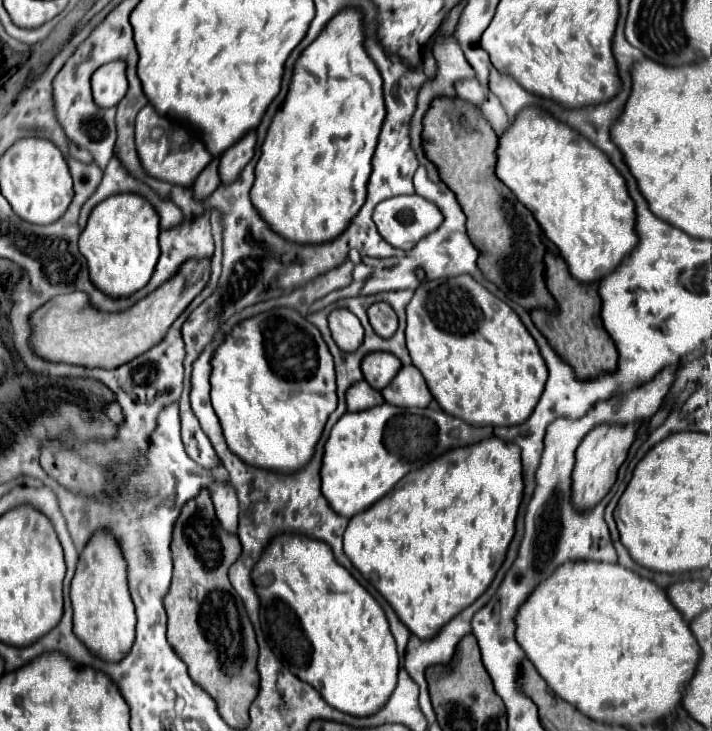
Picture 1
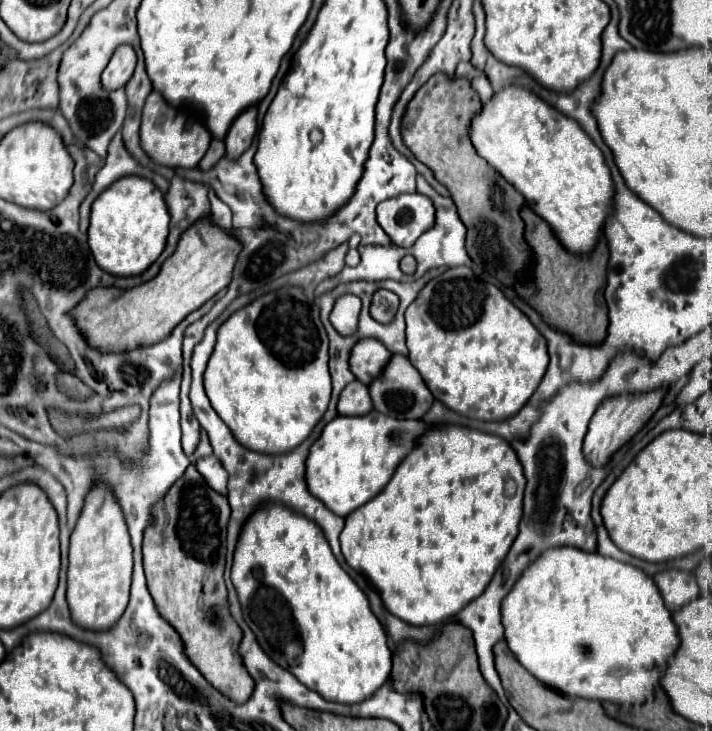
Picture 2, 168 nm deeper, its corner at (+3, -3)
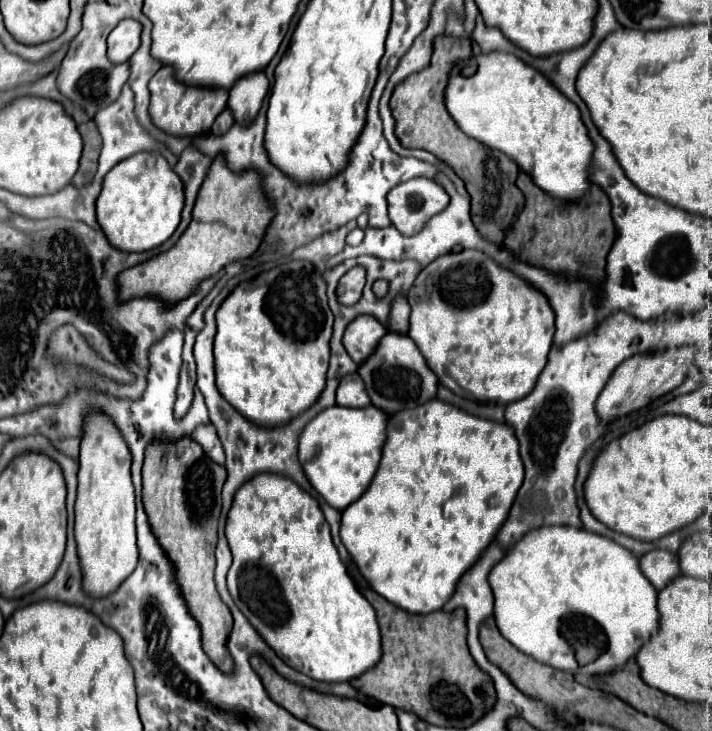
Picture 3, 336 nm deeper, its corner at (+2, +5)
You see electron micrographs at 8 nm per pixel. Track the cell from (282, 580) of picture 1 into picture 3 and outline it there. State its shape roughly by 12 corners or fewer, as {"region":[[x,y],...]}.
{"region":[[269,472],[233,496],[229,592],[317,682],[381,658],[319,502]]}

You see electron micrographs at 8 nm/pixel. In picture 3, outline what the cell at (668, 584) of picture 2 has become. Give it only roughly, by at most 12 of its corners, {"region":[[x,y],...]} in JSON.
{"region":[[669,550],[645,552],[639,568],[657,590],[681,572]]}

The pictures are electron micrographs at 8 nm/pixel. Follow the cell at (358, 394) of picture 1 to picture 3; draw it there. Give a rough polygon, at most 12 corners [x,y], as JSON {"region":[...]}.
{"region":[[359,374],[339,380],[337,404],[365,408],[371,404]]}

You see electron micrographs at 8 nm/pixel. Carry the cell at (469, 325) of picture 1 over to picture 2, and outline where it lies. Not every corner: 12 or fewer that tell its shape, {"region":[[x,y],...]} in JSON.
{"region":[[446,270],[406,310],[436,400],[516,416],[546,340],[494,284]]}

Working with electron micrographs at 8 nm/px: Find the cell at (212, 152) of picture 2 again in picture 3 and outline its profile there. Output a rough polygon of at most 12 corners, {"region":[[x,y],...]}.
{"region":[[225,108],[211,128],[215,134],[223,134],[233,126],[231,110]]}

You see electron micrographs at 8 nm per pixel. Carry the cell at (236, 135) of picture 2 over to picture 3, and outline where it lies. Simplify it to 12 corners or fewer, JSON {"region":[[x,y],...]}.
{"region":[[263,72],[241,76],[229,90],[235,120],[257,116],[269,80]]}

